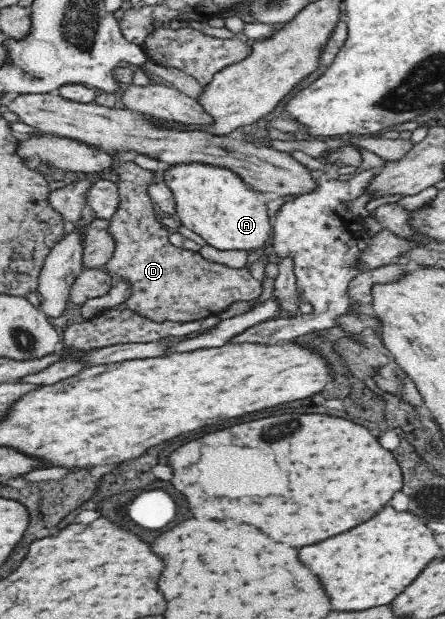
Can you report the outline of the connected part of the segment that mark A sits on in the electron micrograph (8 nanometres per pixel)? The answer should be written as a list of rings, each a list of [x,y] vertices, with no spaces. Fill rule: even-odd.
[[[203,163],[171,165],[163,172],[164,183],[172,190],[176,205],[175,215],[183,226],[193,230],[219,250],[257,250],[265,246],[271,236],[267,205],[259,200],[259,192],[250,188],[239,175],[222,166]]]

